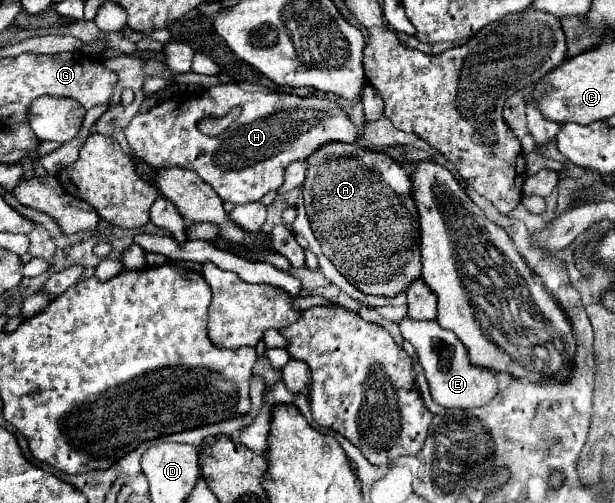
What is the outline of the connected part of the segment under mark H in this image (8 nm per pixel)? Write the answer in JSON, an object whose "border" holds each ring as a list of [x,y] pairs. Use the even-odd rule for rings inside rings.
{"border":[[[219,84],[193,96],[165,100],[145,112],[135,114],[125,128],[125,136],[135,158],[155,164],[157,168],[171,164],[189,168],[197,172],[219,194],[221,200],[229,200],[233,204],[249,204],[261,200],[267,192],[277,190],[283,184],[287,164],[297,160],[307,160],[321,144],[355,142],[357,128],[351,122],[349,114],[333,98],[315,96],[315,94],[301,98],[287,92],[245,92],[235,84]],[[235,106],[241,108],[241,116],[223,134],[207,136],[197,128],[197,122],[203,116],[227,114]]]}

